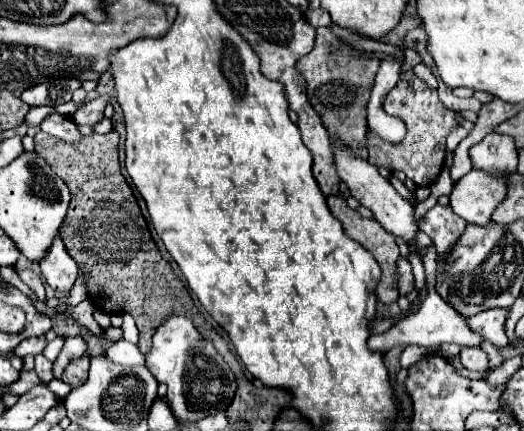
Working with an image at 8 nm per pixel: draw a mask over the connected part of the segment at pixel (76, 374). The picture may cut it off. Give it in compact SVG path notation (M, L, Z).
M81 357L67 365L61 379L70 387L79 387L87 379L87 373L89 373L89 357Z

